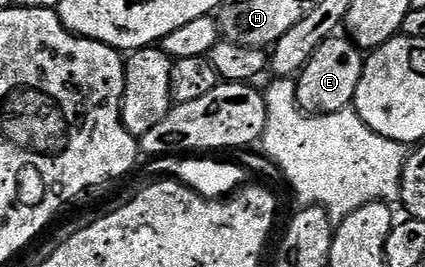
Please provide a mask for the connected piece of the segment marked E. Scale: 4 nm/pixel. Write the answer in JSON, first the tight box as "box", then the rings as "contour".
{"box":[295,36,365,114],"contour":[[[333,36],[325,40],[310,56],[295,79],[296,99],[305,114],[333,114],[347,110],[356,101],[358,80],[362,80],[365,55],[348,36]]]}

